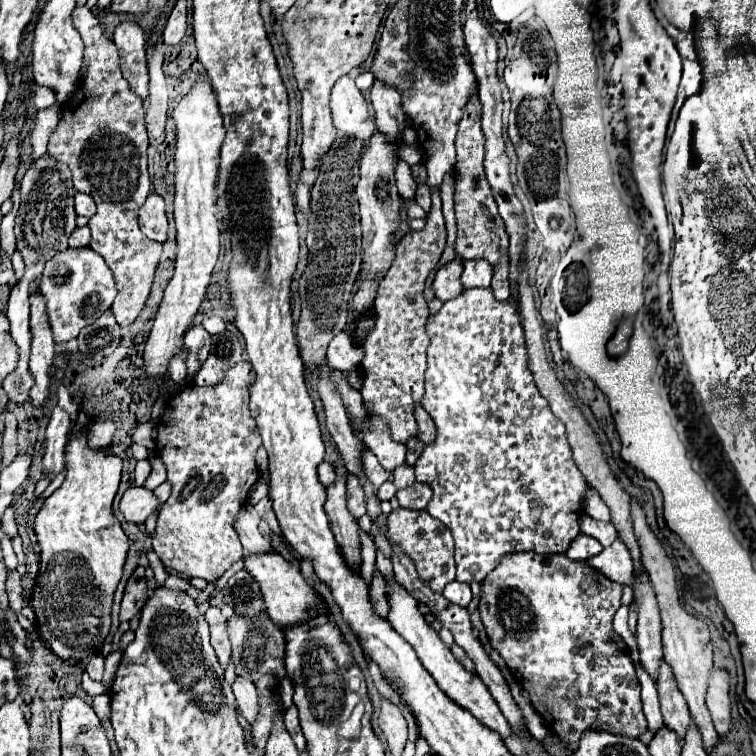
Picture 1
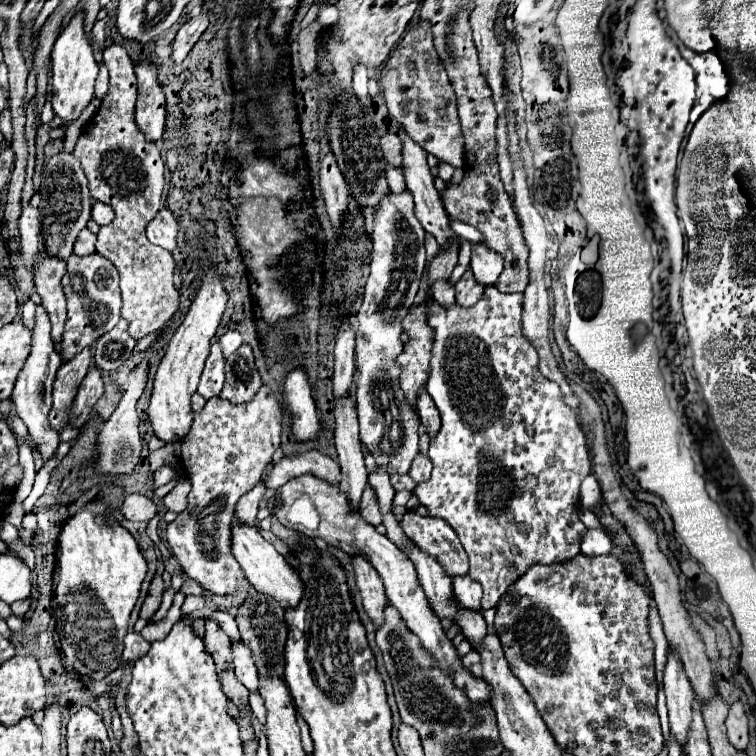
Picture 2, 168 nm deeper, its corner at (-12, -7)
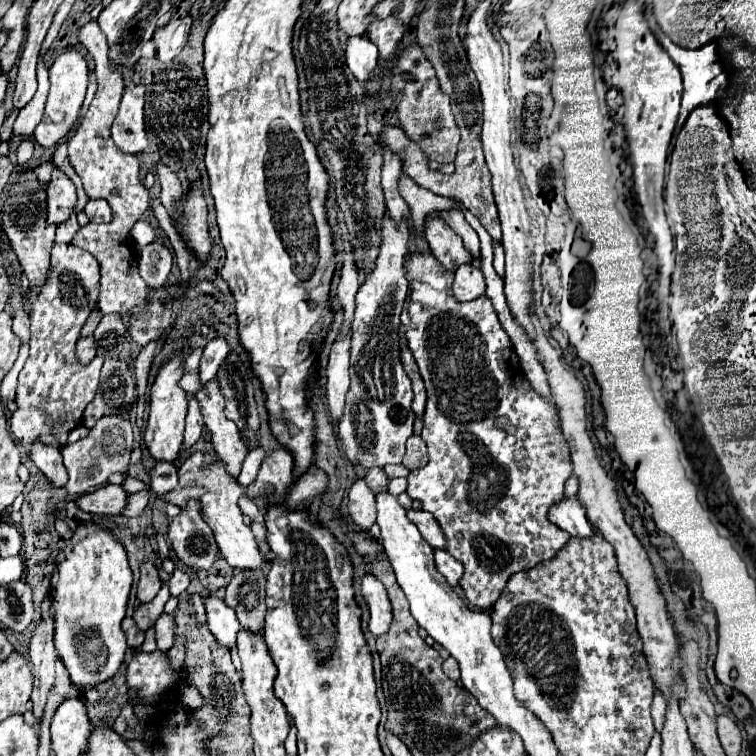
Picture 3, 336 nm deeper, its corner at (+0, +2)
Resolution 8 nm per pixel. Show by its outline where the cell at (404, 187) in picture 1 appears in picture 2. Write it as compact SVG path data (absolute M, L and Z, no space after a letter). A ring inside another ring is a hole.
M404 128L398 130L398 138L402 140L402 172L404 172L404 178L406 178L406 188L414 196L414 214L420 220L420 224L424 226L424 230L430 232L438 240L438 244L444 248L448 244L448 240L456 238L456 236L452 234L452 230L448 226L450 218L448 218L448 214L446 214L446 210L440 202L440 196L434 188L434 178L430 174L430 166L426 164L426 150L418 142L414 142Z

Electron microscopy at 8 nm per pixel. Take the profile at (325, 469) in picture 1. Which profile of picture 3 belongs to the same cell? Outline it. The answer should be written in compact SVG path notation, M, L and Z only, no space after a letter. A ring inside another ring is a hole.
M258 447L258 449L254 449L254 451L250 451L250 453L246 455L246 459L244 459L244 463L242 463L242 471L240 471L238 479L236 479L240 485L248 487L248 485L252 483L252 479L256 477L256 471L260 469L260 463L262 463L264 455L266 455L266 451L264 451L262 447Z

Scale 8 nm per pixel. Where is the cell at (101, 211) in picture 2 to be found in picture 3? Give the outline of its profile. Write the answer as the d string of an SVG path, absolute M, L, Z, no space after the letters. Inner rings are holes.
M104 199L88 201L84 213L88 215L88 219L92 223L110 223L112 221L112 209L110 209L108 201L104 201Z

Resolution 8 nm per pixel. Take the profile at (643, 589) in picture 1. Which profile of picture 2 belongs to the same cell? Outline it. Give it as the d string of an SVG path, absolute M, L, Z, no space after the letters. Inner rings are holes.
M668 650L668 660L664 666L664 692L666 692L666 706L670 716L670 728L682 746L686 740L686 732L690 728L692 720L692 706L696 700L696 694L688 682L688 676L684 672L682 660L676 654L676 650Z

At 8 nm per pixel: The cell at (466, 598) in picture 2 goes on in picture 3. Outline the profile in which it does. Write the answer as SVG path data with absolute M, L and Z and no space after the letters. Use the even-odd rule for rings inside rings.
M434 549L434 563L436 563L436 569L444 575L444 579L454 587L458 585L462 573L464 573L464 567L458 559L454 559L448 551L444 549Z

